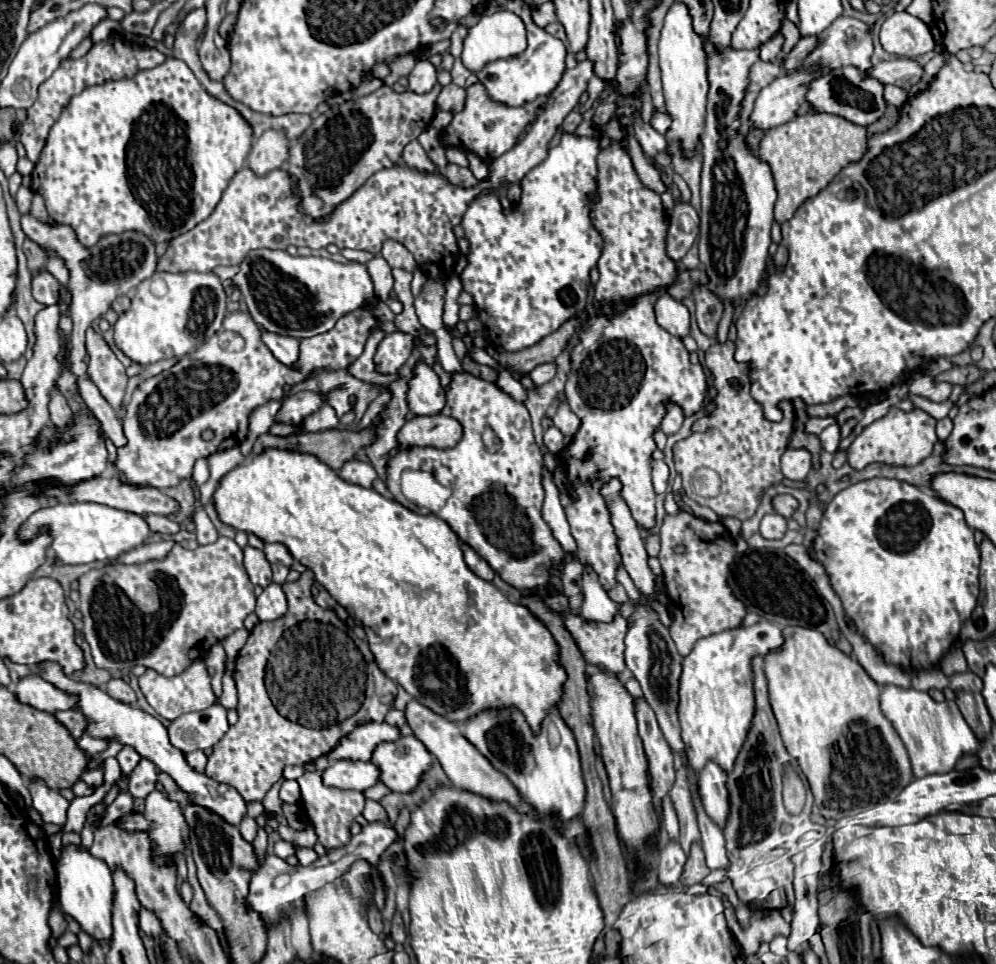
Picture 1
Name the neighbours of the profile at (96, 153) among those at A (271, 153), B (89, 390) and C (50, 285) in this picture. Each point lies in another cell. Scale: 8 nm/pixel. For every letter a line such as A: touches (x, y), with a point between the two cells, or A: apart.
A: touches (249, 152)
B: touches (103, 236)
C: apart

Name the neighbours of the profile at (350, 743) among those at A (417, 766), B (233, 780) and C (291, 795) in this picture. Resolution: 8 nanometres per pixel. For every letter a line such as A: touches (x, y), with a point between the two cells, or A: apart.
A: touches (383, 742)
B: touches (351, 731)
C: apart

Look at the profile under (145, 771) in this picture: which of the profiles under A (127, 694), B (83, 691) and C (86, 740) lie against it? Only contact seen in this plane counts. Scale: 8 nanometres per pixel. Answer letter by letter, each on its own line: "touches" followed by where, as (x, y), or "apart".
A: apart
B: touches (151, 763)
C: apart

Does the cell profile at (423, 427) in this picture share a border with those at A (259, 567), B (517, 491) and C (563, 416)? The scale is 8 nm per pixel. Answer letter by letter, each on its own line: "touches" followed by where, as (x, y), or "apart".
A: apart
B: touches (440, 447)
C: apart

